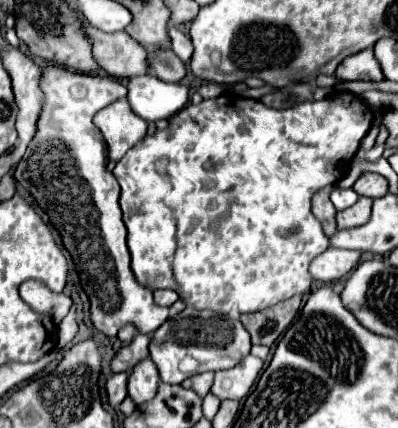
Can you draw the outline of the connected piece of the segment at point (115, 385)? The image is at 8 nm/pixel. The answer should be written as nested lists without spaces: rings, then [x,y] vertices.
[[[128,372],[110,376],[110,380],[106,384],[106,392],[108,392],[108,400],[110,400],[112,408],[118,408],[122,404],[122,400],[126,398],[126,382],[128,382]]]

